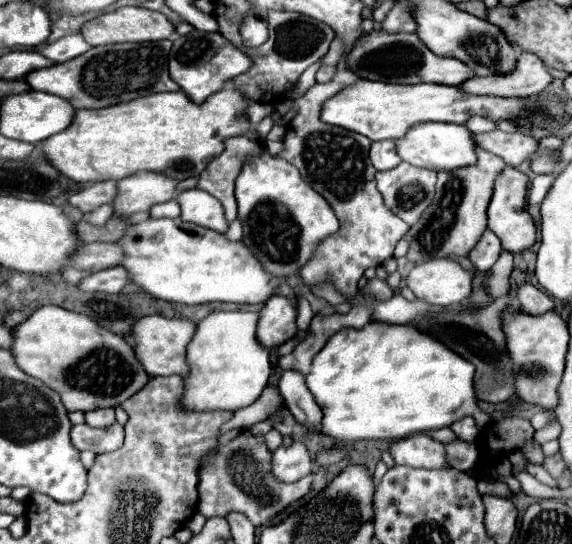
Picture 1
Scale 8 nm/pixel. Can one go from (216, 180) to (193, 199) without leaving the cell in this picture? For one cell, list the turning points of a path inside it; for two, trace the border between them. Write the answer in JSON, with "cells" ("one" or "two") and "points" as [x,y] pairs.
{"cells":"two","points":[[197,187],[220,200],[226,220],[229,223]]}

